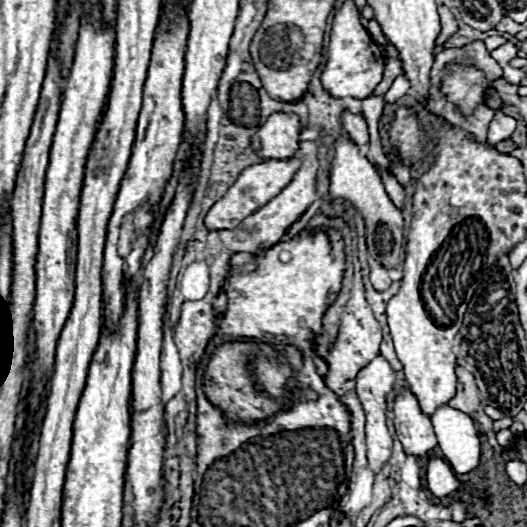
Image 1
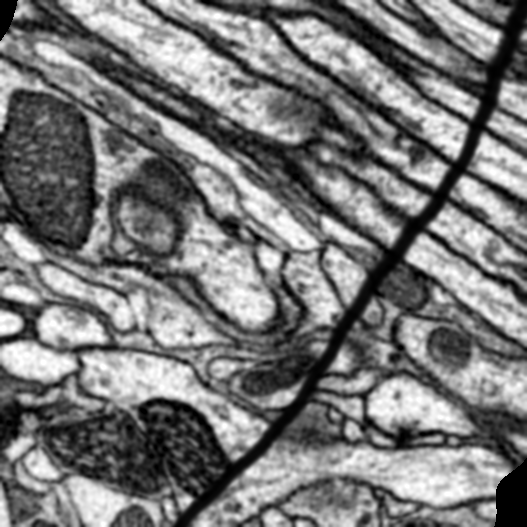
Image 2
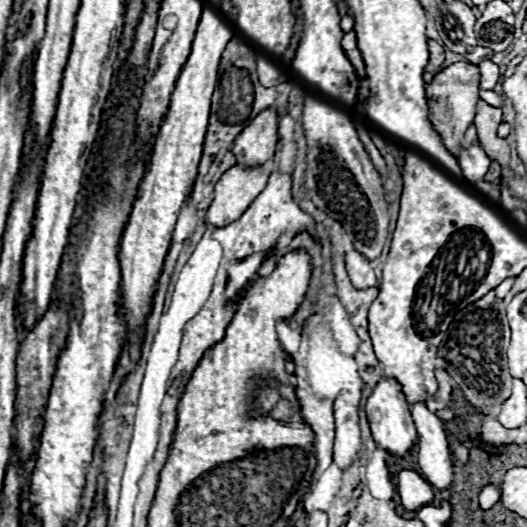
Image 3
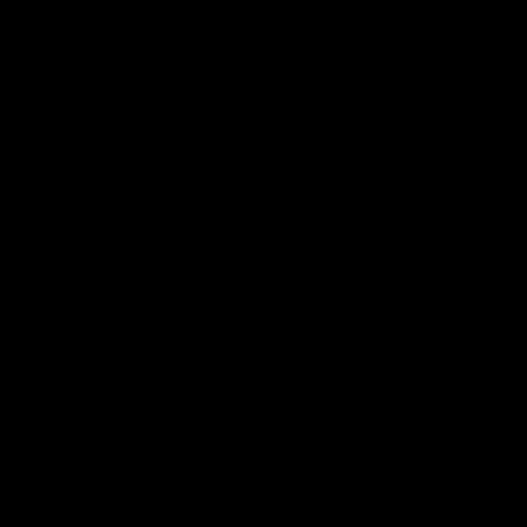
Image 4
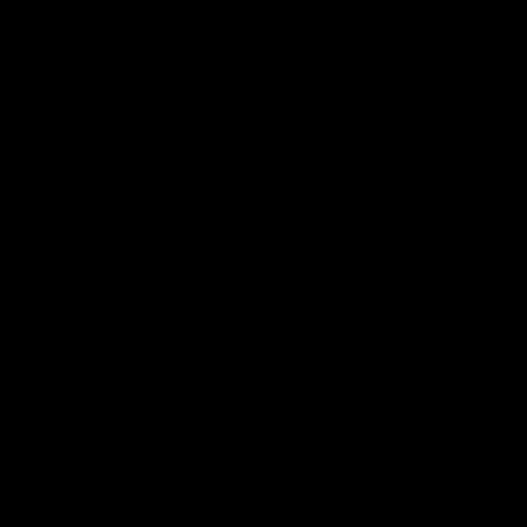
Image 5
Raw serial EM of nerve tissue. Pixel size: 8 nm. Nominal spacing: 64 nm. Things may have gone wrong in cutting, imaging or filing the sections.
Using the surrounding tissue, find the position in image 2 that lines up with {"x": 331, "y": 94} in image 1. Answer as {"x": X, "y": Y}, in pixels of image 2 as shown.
{"x": 386, "y": 372}

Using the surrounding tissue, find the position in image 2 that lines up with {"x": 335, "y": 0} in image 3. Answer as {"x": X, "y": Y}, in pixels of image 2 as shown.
{"x": 483, "y": 443}

